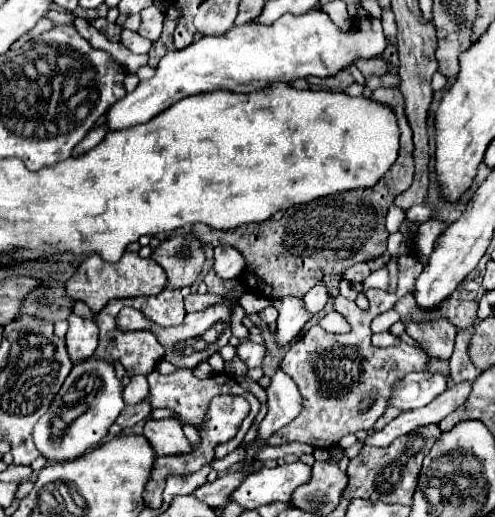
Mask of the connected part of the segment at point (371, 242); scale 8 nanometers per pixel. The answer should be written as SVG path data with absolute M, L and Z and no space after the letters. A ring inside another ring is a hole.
M378 89L370 95L372 101L388 105L398 119L400 127L400 155L396 165L376 183L376 187L334 193L328 197L314 199L306 205L290 207L280 221L268 219L264 223L250 223L232 231L208 229L208 225L194 225L192 233L204 239L206 245L230 245L244 255L246 269L252 273L252 293L264 295L266 299L276 297L302 297L318 281L324 281L332 297L338 295L340 273L354 263L370 261L386 251L388 231L384 227L386 211L396 195L406 191L414 177L412 159L412 129L404 117L404 105L400 99L400 89ZM364 191L368 195L364 195ZM356 193L356 195L352 195ZM260 285L260 287L258 287Z

